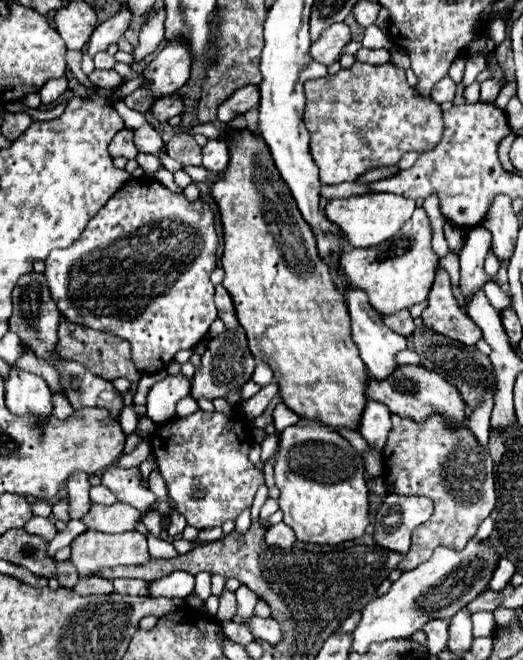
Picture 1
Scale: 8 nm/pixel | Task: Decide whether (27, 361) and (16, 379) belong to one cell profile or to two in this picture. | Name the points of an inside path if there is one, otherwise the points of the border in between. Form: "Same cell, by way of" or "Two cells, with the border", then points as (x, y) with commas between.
Two cells, with the border (15, 365), (24, 371), (42, 376), (52, 390), (52, 393)

